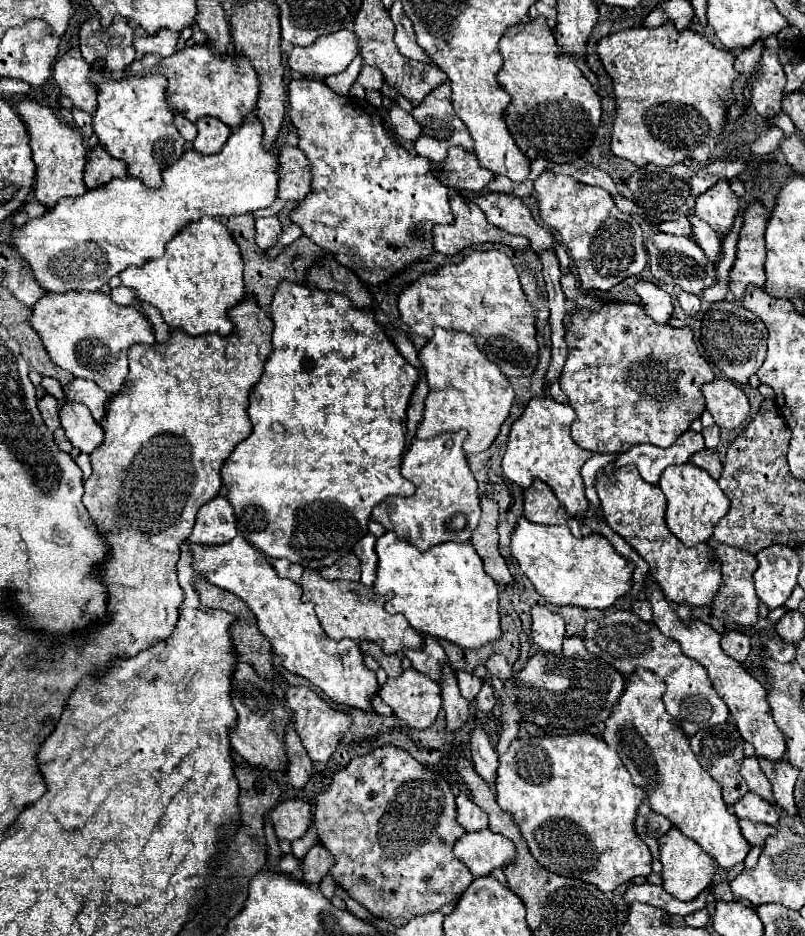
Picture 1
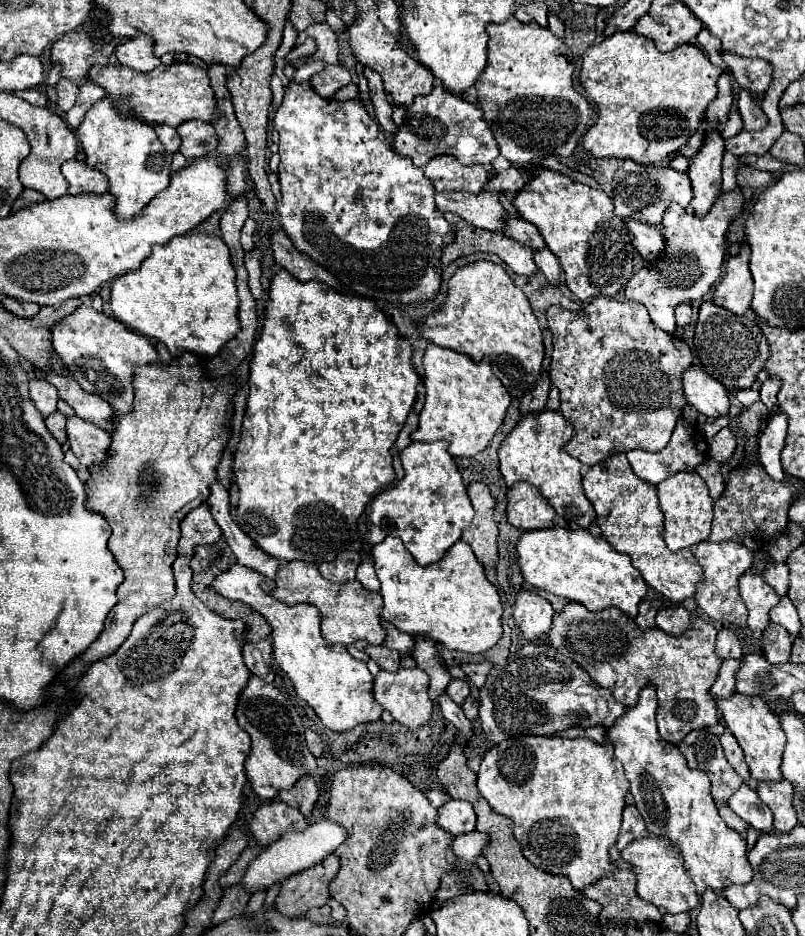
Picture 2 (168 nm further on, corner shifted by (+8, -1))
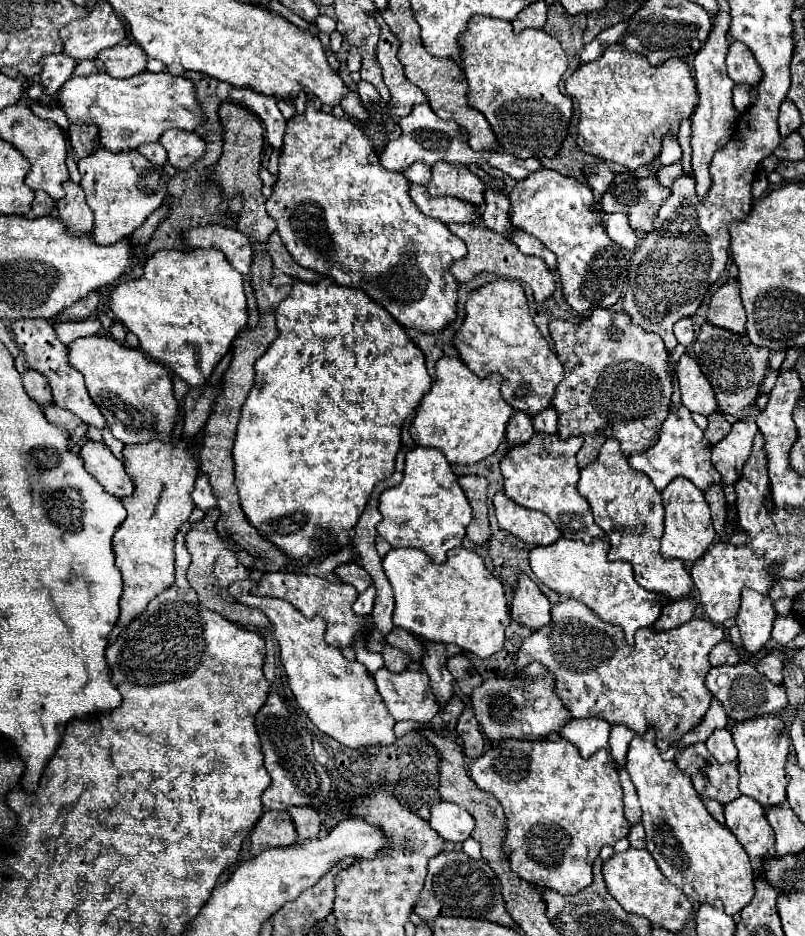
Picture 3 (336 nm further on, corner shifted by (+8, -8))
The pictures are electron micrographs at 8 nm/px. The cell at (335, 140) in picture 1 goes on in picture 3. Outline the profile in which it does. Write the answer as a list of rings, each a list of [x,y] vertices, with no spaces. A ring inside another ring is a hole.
[[[308,101],[306,105],[306,113],[302,115],[294,115],[288,125],[286,125],[286,135],[284,135],[284,147],[280,151],[280,173],[278,173],[278,183],[274,185],[272,197],[266,201],[266,211],[268,215],[276,221],[278,225],[278,235],[282,237],[288,253],[306,269],[314,269],[318,271],[318,275],[330,277],[334,283],[344,285],[344,287],[354,287],[354,289],[362,289],[368,293],[368,297],[372,297],[372,301],[376,301],[378,305],[382,305],[400,325],[404,325],[406,329],[414,329],[420,333],[440,333],[444,331],[454,319],[456,319],[456,301],[458,301],[458,281],[452,277],[450,265],[454,261],[460,261],[466,257],[466,245],[462,239],[458,239],[456,235],[452,235],[448,231],[448,227],[442,221],[434,221],[426,215],[422,215],[422,211],[414,205],[414,201],[408,195],[408,179],[402,173],[396,171],[388,171],[380,165],[374,147],[368,139],[368,135],[348,117],[334,117],[330,113],[324,113],[320,109],[314,107],[312,101]]]

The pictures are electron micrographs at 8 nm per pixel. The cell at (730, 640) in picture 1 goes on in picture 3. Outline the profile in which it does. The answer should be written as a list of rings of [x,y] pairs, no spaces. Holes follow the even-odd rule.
[[[722,641],[710,651],[710,665],[712,667],[734,665],[734,663],[738,663],[738,653],[730,641]]]

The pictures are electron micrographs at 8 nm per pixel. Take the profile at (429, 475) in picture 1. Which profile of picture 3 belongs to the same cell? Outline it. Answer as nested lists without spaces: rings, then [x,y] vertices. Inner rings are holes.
[[[418,445],[406,453],[402,483],[386,489],[380,495],[380,513],[382,521],[376,529],[394,549],[422,549],[434,563],[444,563],[448,549],[462,545],[466,527],[472,521],[472,507],[446,457],[438,453],[438,449]]]

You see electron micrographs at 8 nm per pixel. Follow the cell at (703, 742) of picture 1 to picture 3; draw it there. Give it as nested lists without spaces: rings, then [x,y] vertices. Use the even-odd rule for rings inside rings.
[[[704,743],[682,751],[676,757],[676,765],[692,777],[692,785],[700,797],[716,799],[722,805],[740,797],[736,763],[718,763]]]

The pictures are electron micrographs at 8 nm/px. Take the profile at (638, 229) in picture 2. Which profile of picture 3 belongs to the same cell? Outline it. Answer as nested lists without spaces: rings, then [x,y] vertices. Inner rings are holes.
[[[610,213],[604,217],[604,223],[606,223],[606,233],[610,235],[610,239],[614,243],[618,243],[630,251],[636,249],[638,237],[636,237],[636,231],[630,229],[624,213]]]

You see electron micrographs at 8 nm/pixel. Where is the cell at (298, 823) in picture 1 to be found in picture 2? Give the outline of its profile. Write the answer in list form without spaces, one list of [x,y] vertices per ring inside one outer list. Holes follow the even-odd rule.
[[[280,800],[262,804],[252,818],[250,830],[260,846],[270,846],[286,832],[298,832],[308,826],[306,818],[292,806],[286,806]]]

